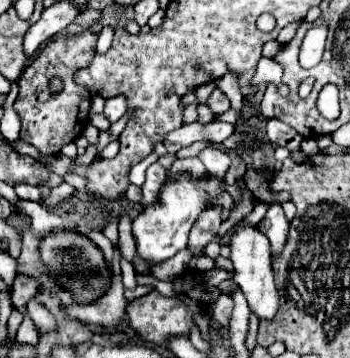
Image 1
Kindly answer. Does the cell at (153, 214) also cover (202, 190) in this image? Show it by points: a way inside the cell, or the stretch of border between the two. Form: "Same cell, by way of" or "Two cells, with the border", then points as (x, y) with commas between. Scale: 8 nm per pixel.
Same cell, by way of (177, 209)

